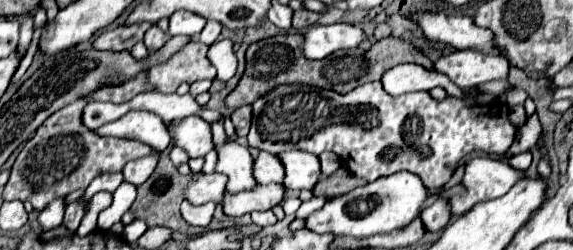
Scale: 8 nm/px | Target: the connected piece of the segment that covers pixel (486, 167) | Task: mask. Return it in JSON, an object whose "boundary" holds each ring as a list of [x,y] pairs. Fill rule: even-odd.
{"boundary":[[[472,157],[466,163],[466,173],[462,177],[462,185],[466,187],[466,195],[450,197],[454,219],[470,211],[476,203],[492,201],[510,191],[514,183],[524,177],[524,171],[514,169],[506,161],[498,161],[492,157]]]}

